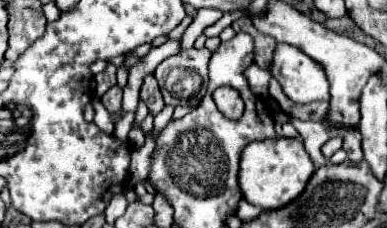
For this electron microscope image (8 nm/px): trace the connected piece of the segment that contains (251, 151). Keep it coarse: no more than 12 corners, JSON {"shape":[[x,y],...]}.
{"shape":[[303,139],[253,141],[239,187],[261,209],[301,195],[315,165]]}

